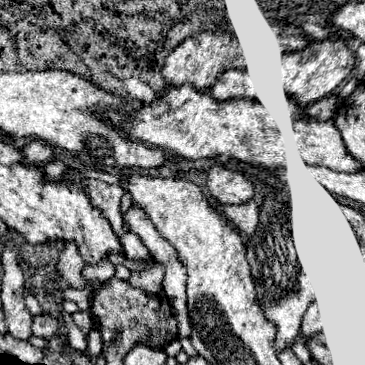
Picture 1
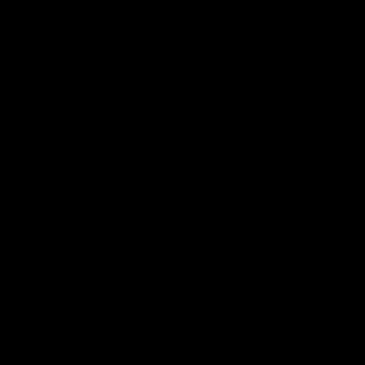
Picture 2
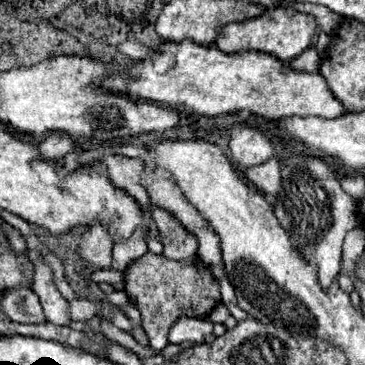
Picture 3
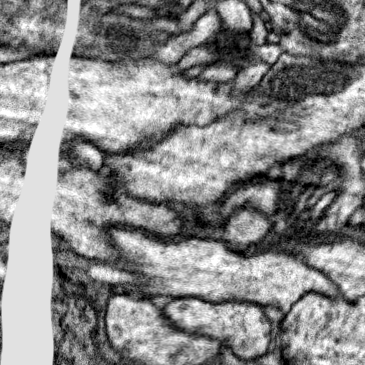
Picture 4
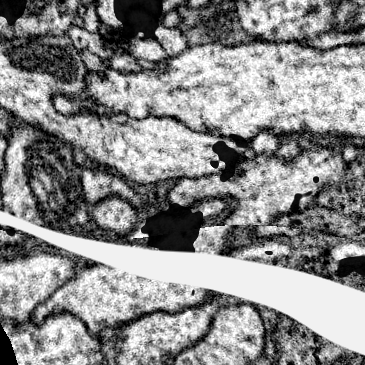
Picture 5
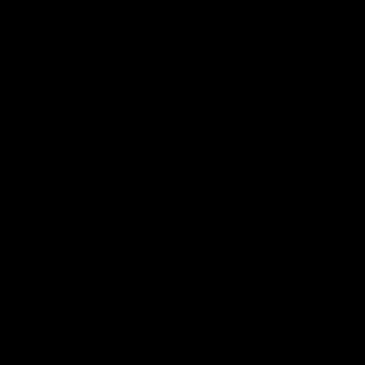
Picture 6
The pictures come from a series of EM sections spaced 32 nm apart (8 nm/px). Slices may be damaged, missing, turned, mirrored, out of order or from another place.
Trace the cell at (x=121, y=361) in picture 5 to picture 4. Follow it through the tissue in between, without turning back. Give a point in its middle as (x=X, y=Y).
(x=246, y=328)

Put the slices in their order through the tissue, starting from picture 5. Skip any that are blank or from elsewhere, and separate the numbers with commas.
5, 4, 1, 3

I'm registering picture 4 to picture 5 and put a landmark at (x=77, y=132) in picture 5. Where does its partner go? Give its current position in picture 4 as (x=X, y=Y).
(x=271, y=148)

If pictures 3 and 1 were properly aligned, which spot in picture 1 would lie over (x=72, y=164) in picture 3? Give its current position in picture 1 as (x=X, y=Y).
(x=52, y=176)

